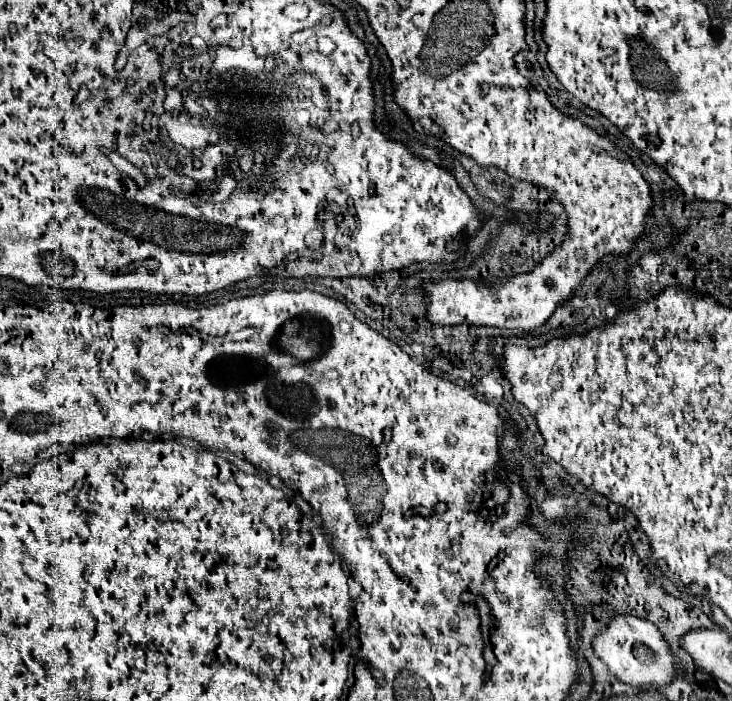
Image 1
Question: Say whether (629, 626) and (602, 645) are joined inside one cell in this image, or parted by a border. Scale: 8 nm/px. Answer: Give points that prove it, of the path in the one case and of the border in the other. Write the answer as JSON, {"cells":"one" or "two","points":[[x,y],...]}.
{"cells":"one","points":[[612,633]]}

